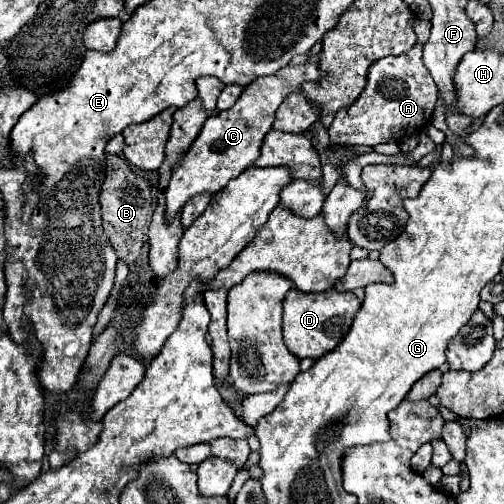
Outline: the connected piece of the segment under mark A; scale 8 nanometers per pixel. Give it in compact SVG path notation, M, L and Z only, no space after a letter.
M418 17L414 25L420 25L420 29L416 29L416 45L404 55L390 55L374 61L368 69L368 81L360 97L350 107L344 107L334 115L334 121L328 127L330 141L334 145L374 147L378 143L396 143L402 137L418 135L428 125L438 99L434 79L422 63L422 47L430 37L430 21Z

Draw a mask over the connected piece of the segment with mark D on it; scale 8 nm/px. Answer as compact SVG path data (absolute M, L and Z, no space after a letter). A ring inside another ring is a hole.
M298 289L288 291L284 299L284 343L292 355L298 359L318 359L330 349L334 349L348 333L352 319L360 307L360 301L354 293L340 293L336 289L328 289L322 293L302 293Z

